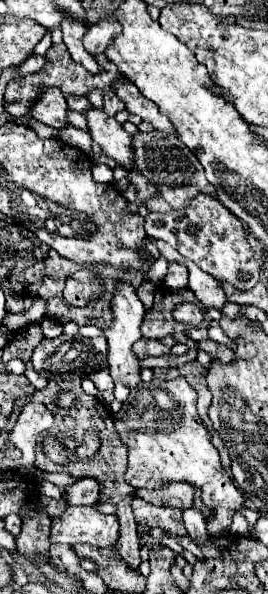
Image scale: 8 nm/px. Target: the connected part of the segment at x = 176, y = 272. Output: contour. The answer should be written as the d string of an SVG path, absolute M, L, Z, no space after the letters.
M170 264L170 266L168 266L168 274L166 274L166 278L164 278L166 288L170 288L170 290L188 288L186 280L188 280L186 266L180 266L180 264Z

